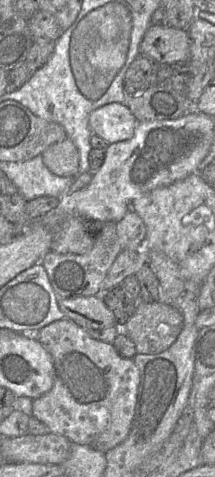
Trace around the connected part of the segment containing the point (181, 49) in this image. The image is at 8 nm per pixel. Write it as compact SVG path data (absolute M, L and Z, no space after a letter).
M150 26L140 43L139 53L159 65L186 63L190 56L187 30Z

